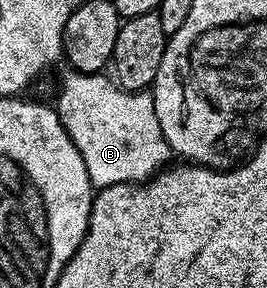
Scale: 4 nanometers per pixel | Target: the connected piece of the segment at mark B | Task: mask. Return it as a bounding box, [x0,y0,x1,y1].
[55,72,171,188]

